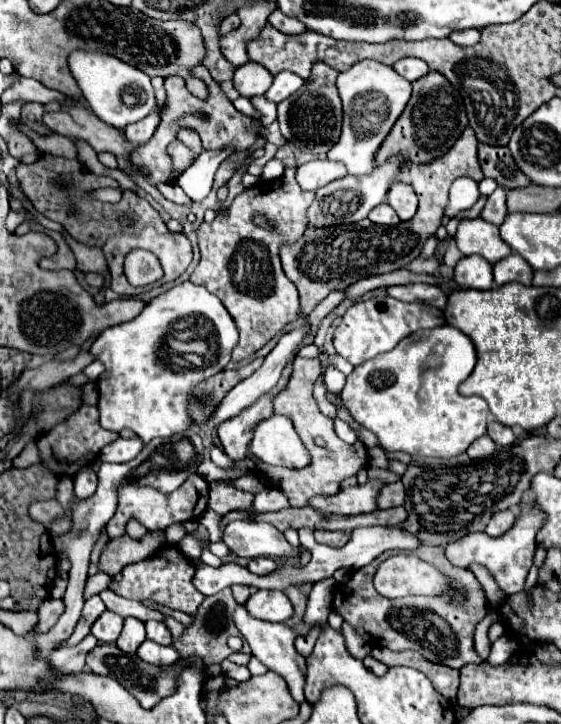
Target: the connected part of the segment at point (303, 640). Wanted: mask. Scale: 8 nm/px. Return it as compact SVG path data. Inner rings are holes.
M318 625L310 631L310 635L306 635L306 637L298 637L298 639L296 639L296 643L294 643L296 651L298 651L300 655L306 657L306 655L312 651L314 643L316 643L316 635L318 635Z

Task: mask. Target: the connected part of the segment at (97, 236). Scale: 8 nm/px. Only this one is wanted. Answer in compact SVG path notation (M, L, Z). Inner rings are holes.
M40 155L40 159L38 159L36 163L32 163L32 165L20 163L18 169L16 169L16 175L20 177L20 189L26 191L28 199L34 203L34 209L36 209L38 213L46 215L46 217L52 219L52 221L62 223L64 229L66 229L76 241L80 241L80 243L84 243L84 245L90 245L90 247L100 247L100 249L104 249L104 255L106 255L106 261L108 261L108 267L110 267L110 273L112 273L112 285L114 285L112 291L116 291L118 295L132 295L132 293L134 293L132 285L130 285L128 279L124 277L124 257L126 257L126 253L130 253L132 249L148 249L148 251L152 251L152 253L158 257L158 261L160 261L160 265L162 265L162 269L164 269L164 277L160 279L160 283L168 283L168 281L178 279L178 277L186 271L186 267L190 265L190 261L192 261L192 247L190 247L188 237L186 237L184 233L172 233L172 231L168 231L168 227L166 227L166 223L162 221L162 217L160 217L160 215L152 209L152 205L150 205L146 199L142 199L140 195L136 195L136 193L132 193L132 191L122 191L122 199L120 199L118 203L114 203L114 205L112 205L112 203L102 203L102 201L96 201L96 199L88 199L88 201L86 201L84 197L88 197L86 193L92 191L92 189L120 187L120 185L118 185L116 179L112 179L112 177L108 177L108 175L94 175L94 173L86 171L84 165L82 165L78 159L64 159L64 157L54 157L54 155ZM58 175L64 175L64 177L68 177L68 179L74 181L74 185L70 185L70 187L74 187L76 191L80 191L80 201L78 201L78 203L74 203L74 201L70 199L70 195L66 193L66 187L60 187L60 185L54 181Z

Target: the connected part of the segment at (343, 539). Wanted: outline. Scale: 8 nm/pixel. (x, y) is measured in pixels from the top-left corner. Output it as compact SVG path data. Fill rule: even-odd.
M314 531L314 537L318 543L330 545L330 547L342 547L350 539L350 531Z

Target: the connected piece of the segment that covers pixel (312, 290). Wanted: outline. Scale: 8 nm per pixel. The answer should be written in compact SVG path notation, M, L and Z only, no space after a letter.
M470 127L462 131L454 147L450 147L444 155L432 159L430 163L416 163L410 167L410 185L420 199L418 211L410 221L402 221L396 227L376 225L370 219L322 229L308 227L296 243L282 245L282 267L286 277L290 277L290 281L298 287L302 317L306 317L316 307L316 303L320 303L330 291L346 289L356 281L372 275L384 275L402 269L412 259L416 259L422 251L424 241L440 227L442 211L448 203L448 189L458 177L472 177L476 181L484 179L478 163L478 139L474 131L470 131Z

